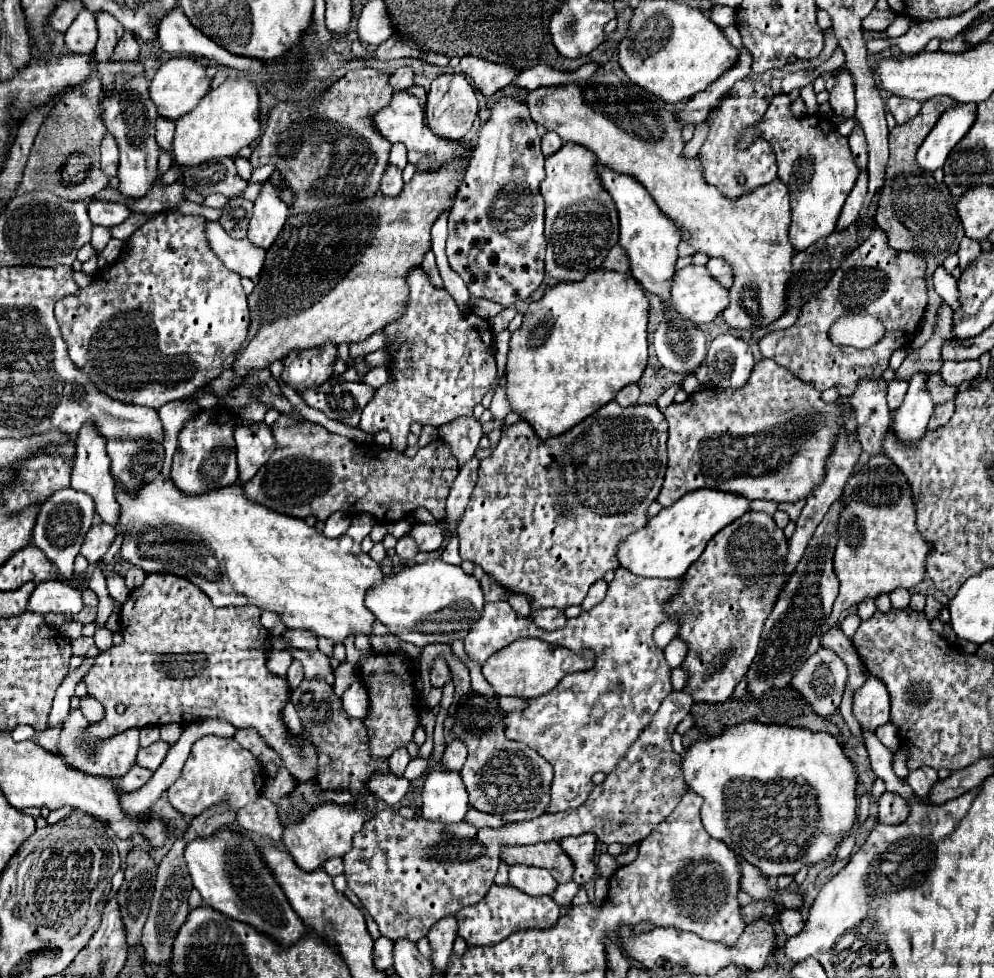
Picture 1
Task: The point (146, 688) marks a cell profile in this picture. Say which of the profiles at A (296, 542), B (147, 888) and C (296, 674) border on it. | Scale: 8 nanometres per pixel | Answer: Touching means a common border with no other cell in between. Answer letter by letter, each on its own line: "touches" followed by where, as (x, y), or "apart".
A: touches (205, 593)
B: apart
C: touches (288, 686)

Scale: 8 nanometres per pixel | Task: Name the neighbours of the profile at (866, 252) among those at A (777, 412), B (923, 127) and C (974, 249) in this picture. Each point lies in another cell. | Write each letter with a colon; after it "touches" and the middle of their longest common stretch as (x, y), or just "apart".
A: touches (794, 373)
B: touches (906, 251)
C: apart

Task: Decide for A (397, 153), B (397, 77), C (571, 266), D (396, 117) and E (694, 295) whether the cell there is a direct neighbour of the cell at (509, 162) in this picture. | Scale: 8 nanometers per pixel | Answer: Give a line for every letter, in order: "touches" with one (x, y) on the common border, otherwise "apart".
A: apart
B: apart
C: touches (544, 214)
D: touches (470, 154)
E: apart

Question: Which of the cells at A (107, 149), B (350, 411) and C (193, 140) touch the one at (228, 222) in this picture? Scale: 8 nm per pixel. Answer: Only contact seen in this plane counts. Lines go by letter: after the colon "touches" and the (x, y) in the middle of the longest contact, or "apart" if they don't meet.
A: apart
B: apart
C: apart

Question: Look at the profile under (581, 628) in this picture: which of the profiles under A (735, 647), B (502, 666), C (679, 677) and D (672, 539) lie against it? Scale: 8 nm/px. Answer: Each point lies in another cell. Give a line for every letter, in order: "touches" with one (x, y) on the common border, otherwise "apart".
A: touches (669, 597)
B: touches (530, 637)
C: touches (670, 679)
D: touches (648, 577)

